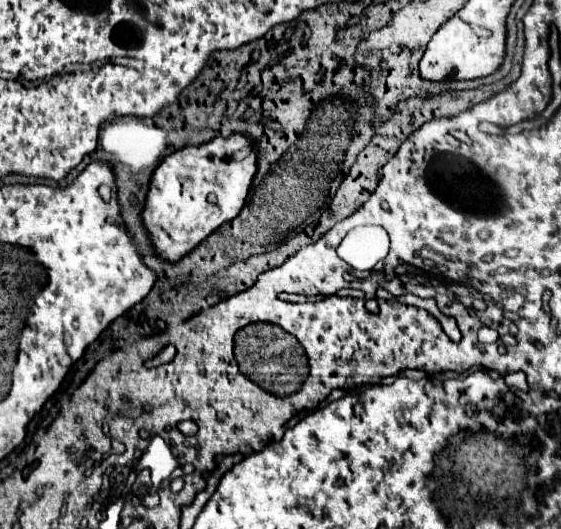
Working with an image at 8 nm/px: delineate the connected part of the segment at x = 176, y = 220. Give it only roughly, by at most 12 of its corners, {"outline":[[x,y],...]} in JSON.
{"outline":[[256,145],[164,157],[142,223],[176,263],[244,207]]}

